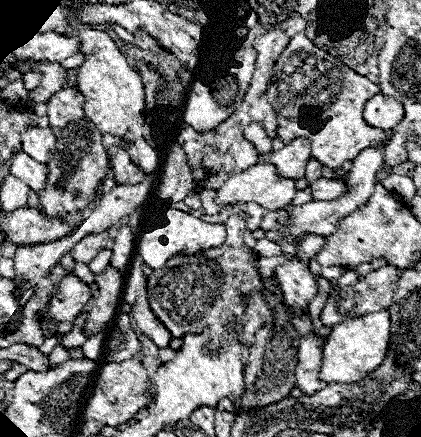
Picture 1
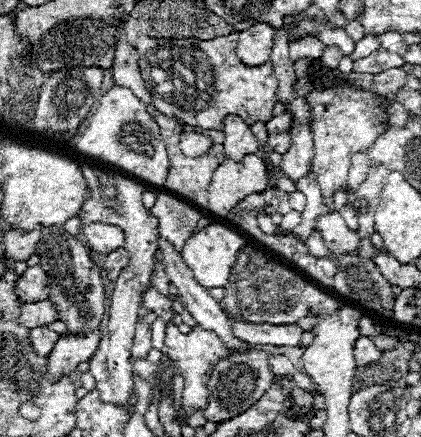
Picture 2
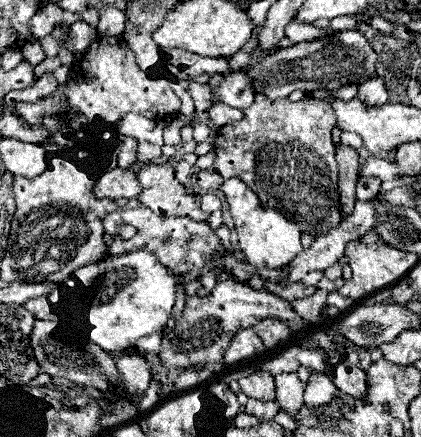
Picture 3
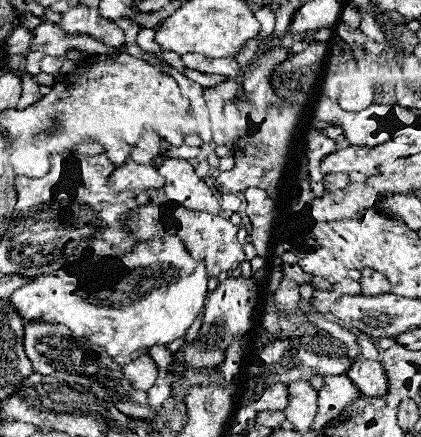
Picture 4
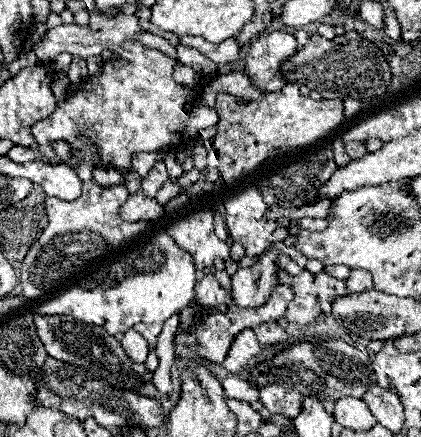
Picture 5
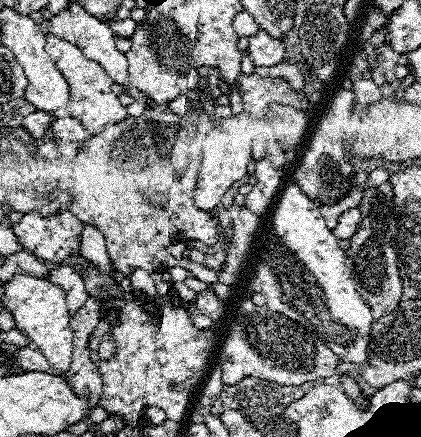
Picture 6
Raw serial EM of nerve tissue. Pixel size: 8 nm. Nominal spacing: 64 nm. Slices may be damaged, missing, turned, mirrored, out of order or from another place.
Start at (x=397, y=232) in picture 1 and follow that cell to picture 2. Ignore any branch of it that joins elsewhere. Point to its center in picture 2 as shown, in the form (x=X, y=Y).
(x=344, y=121)

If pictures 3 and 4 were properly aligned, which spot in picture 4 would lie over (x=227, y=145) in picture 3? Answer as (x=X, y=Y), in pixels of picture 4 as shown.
(x=251, y=153)

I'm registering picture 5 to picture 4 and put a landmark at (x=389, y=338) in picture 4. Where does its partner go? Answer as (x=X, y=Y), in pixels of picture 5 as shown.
(x=375, y=341)

